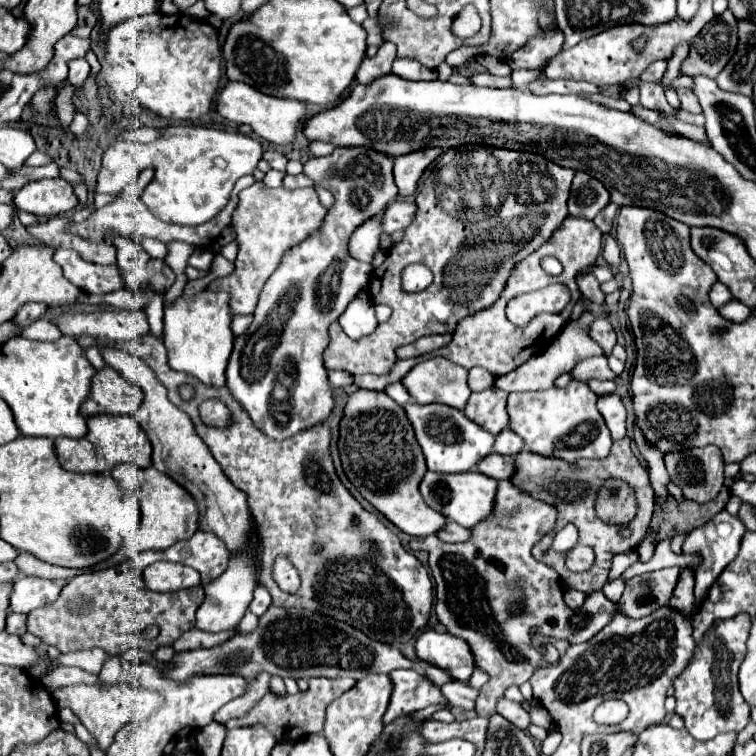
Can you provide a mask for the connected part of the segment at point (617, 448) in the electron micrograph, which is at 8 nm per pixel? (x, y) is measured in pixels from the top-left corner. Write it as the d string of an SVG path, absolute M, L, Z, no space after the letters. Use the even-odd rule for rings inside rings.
M621 438L617 442L613 442L611 454L603 460L579 460L575 464L563 462L559 458L547 458L547 456L539 456L535 452L527 452L523 450L521 454L515 456L515 476L513 476L513 484L527 490L533 498L541 498L549 504L553 504L559 510L559 520L557 520L557 528L561 530L565 524L573 522L579 528L579 544L587 544L595 550L595 564L593 568L589 568L587 572L581 574L573 574L565 568L565 554L563 552L555 552L551 550L553 544L553 534L547 534L535 548L533 548L533 556L539 562L549 564L563 582L567 582L569 588L573 590L581 590L587 594L599 592L605 582L607 582L607 574L611 568L611 560L615 554L621 552L629 552L635 550L643 536L649 530L651 524L651 516L653 516L653 488L651 488L651 480L649 480L649 472L643 464L639 464L637 456L631 450L631 438ZM615 478L615 480L623 480L625 484L629 484L635 490L635 498L637 498L637 514L635 518L629 522L629 528L633 530L633 536L629 540L619 536L619 526L617 524L605 524L601 518L597 518L595 514L595 500L597 500L597 490L603 486L605 480Z

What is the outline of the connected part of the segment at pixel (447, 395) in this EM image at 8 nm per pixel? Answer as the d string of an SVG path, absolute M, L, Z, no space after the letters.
M441 356L417 364L403 378L403 384L417 404L437 402L463 410L471 396L467 370Z

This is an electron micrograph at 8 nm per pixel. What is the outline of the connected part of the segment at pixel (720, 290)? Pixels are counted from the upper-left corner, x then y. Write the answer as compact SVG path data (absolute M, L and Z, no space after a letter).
M717 282L715 284L715 288L711 288L711 302L713 302L713 306L715 308L721 308L721 306L725 306L733 296L731 296L731 292L729 292L729 288L725 286L725 284L721 284L721 282Z

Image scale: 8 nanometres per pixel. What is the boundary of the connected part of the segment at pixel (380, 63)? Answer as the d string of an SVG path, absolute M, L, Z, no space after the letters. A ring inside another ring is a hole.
M385 42L385 44L379 48L379 52L377 52L375 58L365 58L365 60L363 60L361 68L357 70L357 82L359 82L359 84L369 84L369 82L373 82L375 78L381 78L381 76L391 74L391 64L393 64L395 56L397 56L395 44Z

